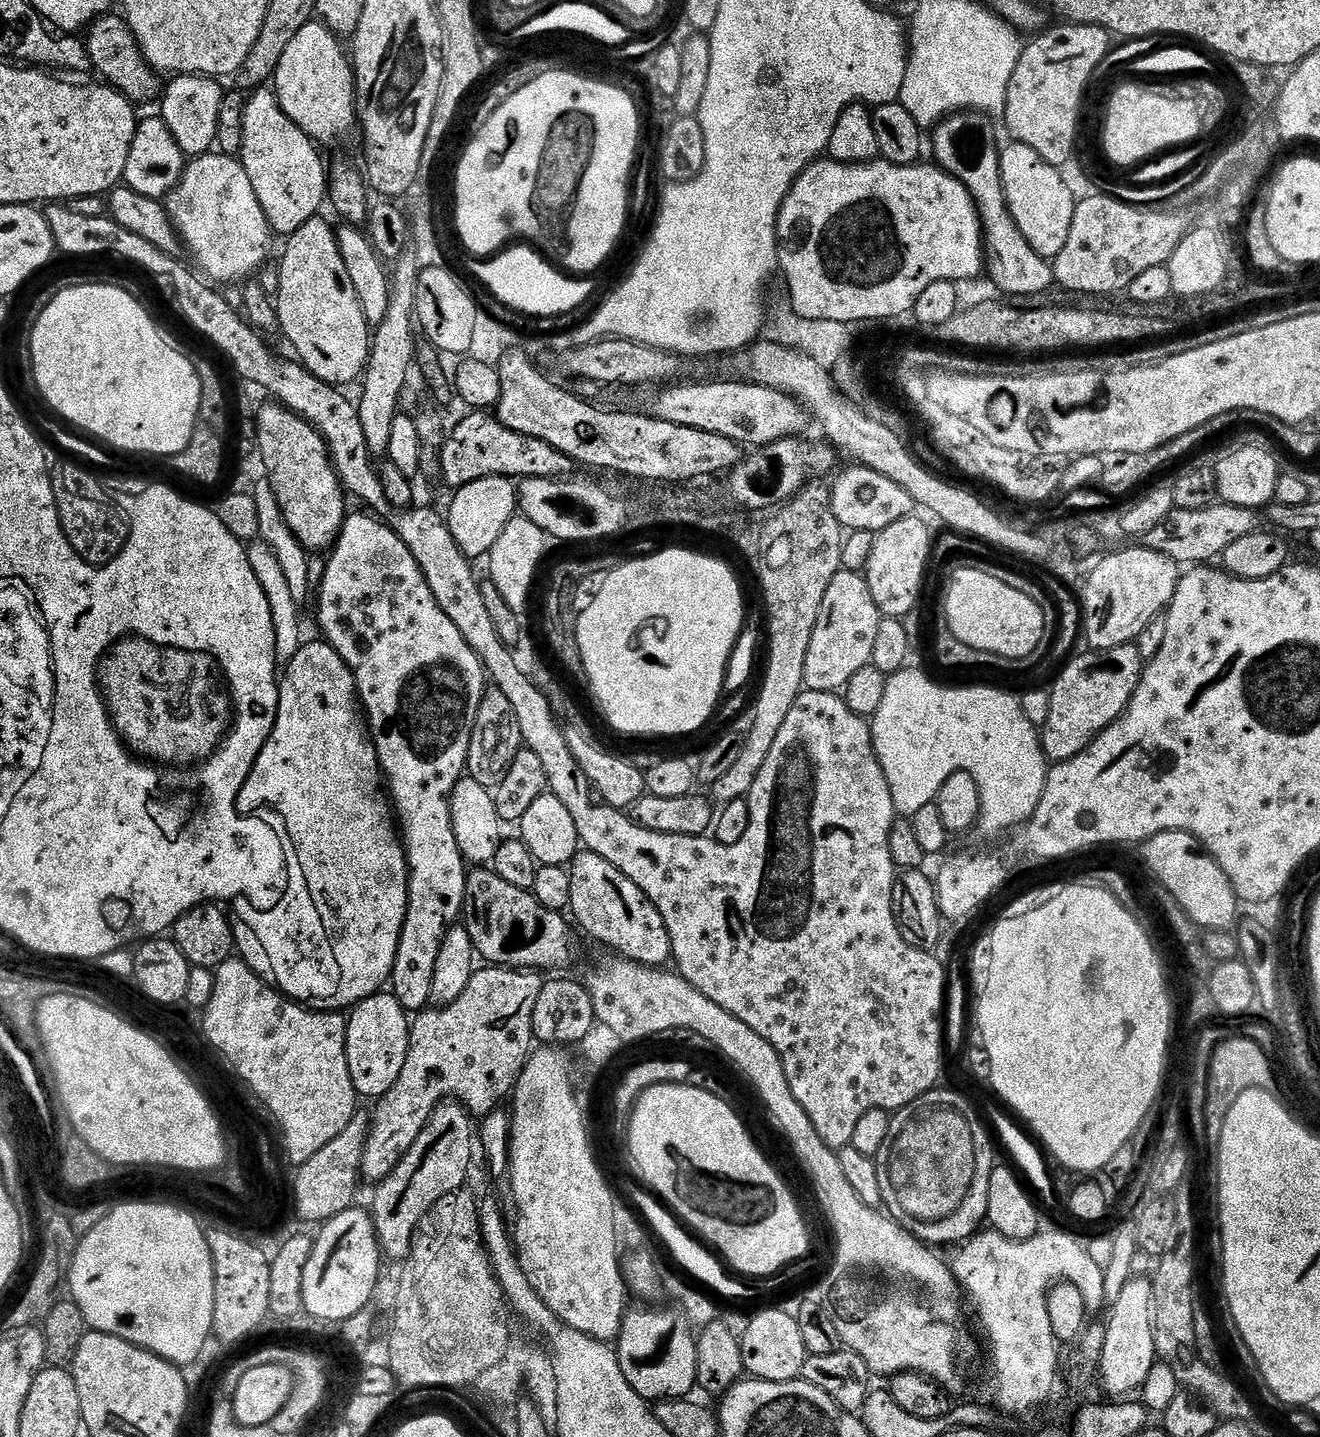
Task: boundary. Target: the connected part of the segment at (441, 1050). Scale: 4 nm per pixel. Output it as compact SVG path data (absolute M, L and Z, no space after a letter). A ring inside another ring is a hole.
M484 966L473 972L466 990L462 990L462 994L454 1002L450 1002L450 1006L429 1007L411 1021L410 1050L406 1054L406 1066L402 1066L398 1082L394 1082L394 1086L390 1086L390 1090L375 1101L376 1113L373 1111L370 1116L364 1153L360 1159L360 1174L365 1181L379 1182L391 1174L399 1160L410 1150L410 1146L414 1146L418 1134L422 1134L432 1111L445 1098L455 1098L476 1118L483 1118L497 1111L503 1105L500 1103L509 1099L534 1048L534 1005L538 1002L538 994L542 994L544 982L545 977L539 971Z

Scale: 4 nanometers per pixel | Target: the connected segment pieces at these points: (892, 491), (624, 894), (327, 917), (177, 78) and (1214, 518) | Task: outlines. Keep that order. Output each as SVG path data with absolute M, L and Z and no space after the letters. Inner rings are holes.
M848 467L852 468L846 469L845 472L837 471L830 480L832 513L845 530L878 533L886 530L886 526L891 526L893 522L899 522L900 519L913 515L912 499L910 494L906 494L906 490L902 490L902 486L897 486L894 482L890 482L890 478L869 468Z
M581 850L572 860L568 908L571 919L585 937L593 936L608 947L605 949L625 960L633 960L647 968L660 968L672 960L670 934L666 934L666 922L662 922L662 914L658 914L654 902L650 902L622 870L610 866L610 862L598 854Z
M317 638L313 644L304 642L300 645L297 654L294 655L283 669L280 681L280 701L278 702L278 718L274 722L274 730L262 746L262 754L258 754L258 762L254 762L254 770L250 770L250 778L246 778L246 786L238 794L236 809L241 816L253 821L265 824L267 831L278 838L288 854L296 855L298 866L298 882L302 882L300 892L284 892L280 908L273 907L271 910L255 908L250 903L240 902L235 905L236 913L231 913L232 933L236 939L235 951L239 959L247 962L250 970L254 970L259 976L271 984L277 992L298 1004L312 1009L314 1012L338 1012L351 1010L357 1004L370 998L375 992L381 991L391 981L394 970L394 958L398 954L398 942L402 934L402 926L406 922L406 910L408 909L408 857L404 854L404 845L401 837L394 831L394 809L382 787L382 773L380 771L380 759L376 753L376 747L372 745L369 729L366 727L365 717L362 715L361 705L358 703L356 691L356 679L346 666L346 662L323 639ZM316 952L333 952L340 956L340 964L316 964Z
M176 74L167 82L162 92L164 101L160 104L158 116L164 120L166 129L173 136L174 142L181 148L185 157L195 158L205 155L217 147L216 135L222 132L222 117L226 112L226 92L220 89L221 81L211 76L186 76Z
M1217 502L1206 506L1206 510L1182 510L1177 508L1166 518L1166 522L1154 526L1150 534L1142 537L1142 544L1150 550L1175 560L1180 566L1204 566L1215 558L1223 557L1226 546L1246 538L1246 534L1257 531L1257 513L1250 508Z

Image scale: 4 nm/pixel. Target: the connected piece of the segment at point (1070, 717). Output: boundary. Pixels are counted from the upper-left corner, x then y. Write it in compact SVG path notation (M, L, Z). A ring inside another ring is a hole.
M1136 642L1107 649L1097 660L1072 658L1063 665L1060 677L1050 685L1050 718L1042 726L1044 754L1049 761L1059 762L1074 758L1098 734L1102 734L1128 708L1134 690L1144 673L1146 661L1139 654Z

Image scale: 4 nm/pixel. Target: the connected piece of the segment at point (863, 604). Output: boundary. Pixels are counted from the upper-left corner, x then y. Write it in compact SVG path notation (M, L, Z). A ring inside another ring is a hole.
M841 570L834 574L834 582L830 582L826 598L822 598L822 611L818 613L814 635L810 638L810 651L806 654L804 667L805 689L834 693L844 689L862 666L872 662L881 619L878 606L874 606L874 598L870 595L870 586L861 573Z

